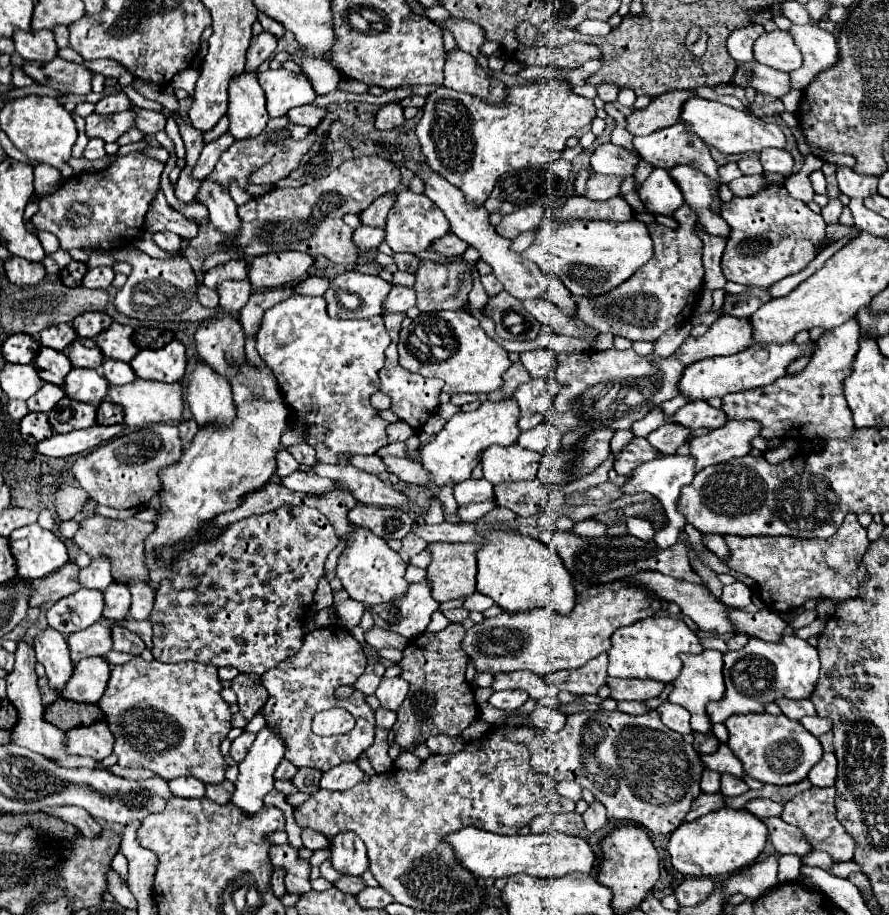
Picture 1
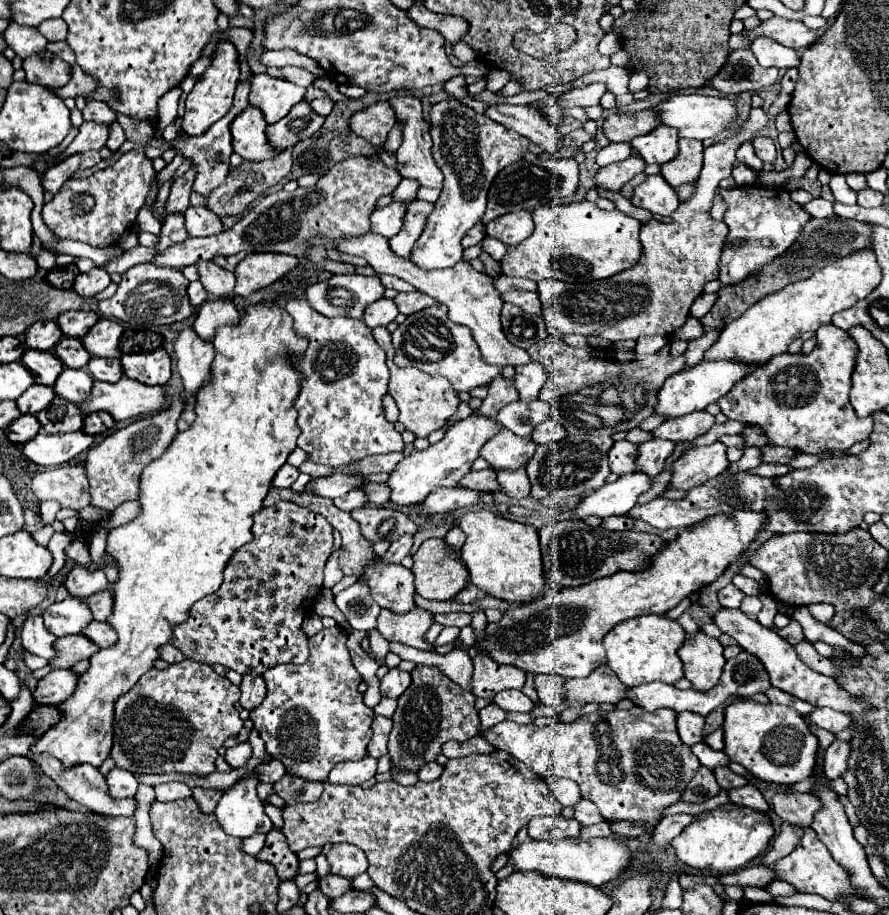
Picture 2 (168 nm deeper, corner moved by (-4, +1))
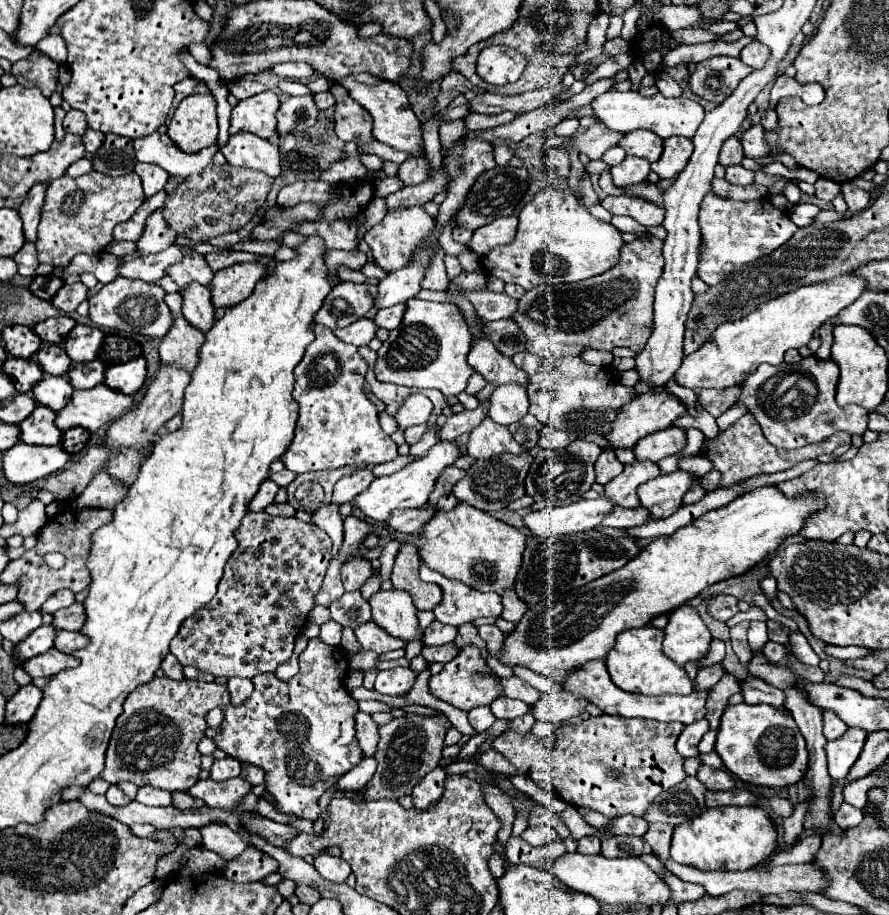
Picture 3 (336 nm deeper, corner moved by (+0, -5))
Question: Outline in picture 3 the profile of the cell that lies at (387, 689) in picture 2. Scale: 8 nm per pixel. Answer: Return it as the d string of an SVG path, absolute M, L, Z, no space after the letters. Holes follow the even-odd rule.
M390 668L390 670L378 672L374 690L380 694L386 694L386 696L402 696L412 688L414 682L416 682L416 674L412 670Z

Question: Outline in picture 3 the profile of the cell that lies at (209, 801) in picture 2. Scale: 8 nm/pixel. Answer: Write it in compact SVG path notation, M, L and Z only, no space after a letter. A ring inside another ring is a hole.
M174 792L172 794L172 804L176 808L202 808L204 806L204 802L198 802L196 798L188 796L186 792Z

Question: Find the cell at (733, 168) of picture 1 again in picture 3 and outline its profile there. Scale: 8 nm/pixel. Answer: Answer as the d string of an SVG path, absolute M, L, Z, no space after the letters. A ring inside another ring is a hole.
M728 166L726 168L726 180L730 184L738 184L738 186L746 186L754 182L754 172L746 170L744 166Z

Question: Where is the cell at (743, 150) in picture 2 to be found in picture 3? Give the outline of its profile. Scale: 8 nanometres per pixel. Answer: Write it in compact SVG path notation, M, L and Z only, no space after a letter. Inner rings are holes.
M730 136L730 138L722 144L718 164L722 164L724 168L726 168L726 166L734 166L734 164L740 164L742 158L744 158L744 152L742 152L740 140L738 140L736 136Z

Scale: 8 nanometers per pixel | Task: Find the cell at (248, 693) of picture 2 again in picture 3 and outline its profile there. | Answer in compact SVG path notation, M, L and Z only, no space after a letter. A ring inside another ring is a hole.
M228 678L228 684L226 684L230 696L232 696L232 702L238 704L238 702L244 702L252 690L254 690L254 684L250 680L244 680L244 678Z

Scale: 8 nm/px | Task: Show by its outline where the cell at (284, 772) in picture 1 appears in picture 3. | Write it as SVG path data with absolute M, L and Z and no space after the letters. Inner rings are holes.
M248 766L248 768L242 768L242 774L240 774L244 780L248 780L250 784L262 784L262 778L264 778L264 774L262 774L262 770L258 770L258 766Z

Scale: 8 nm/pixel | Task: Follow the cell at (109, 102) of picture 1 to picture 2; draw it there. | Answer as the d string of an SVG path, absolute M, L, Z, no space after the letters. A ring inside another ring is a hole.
M88 100L88 106L84 108L82 116L84 120L94 120L100 124L112 124L116 120L116 112L106 102L100 100Z

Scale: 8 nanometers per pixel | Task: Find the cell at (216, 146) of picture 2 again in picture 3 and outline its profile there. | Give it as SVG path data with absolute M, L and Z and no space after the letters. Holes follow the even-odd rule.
M160 132L136 138L134 148L136 148L138 162L158 164L170 176L180 176L180 178L186 178L186 176L210 166L212 156L218 150L218 146L214 144L208 150L202 150L198 154L186 154L186 152L178 150L166 134L160 134Z

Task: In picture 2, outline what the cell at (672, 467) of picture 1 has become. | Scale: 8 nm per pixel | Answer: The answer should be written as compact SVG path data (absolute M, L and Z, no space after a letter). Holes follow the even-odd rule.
M632 472L620 476L612 484L604 484L590 496L586 496L580 506L574 510L574 518L586 518L586 516L620 516L626 514L634 504L636 498L644 492L648 492L654 484L654 478L646 472Z

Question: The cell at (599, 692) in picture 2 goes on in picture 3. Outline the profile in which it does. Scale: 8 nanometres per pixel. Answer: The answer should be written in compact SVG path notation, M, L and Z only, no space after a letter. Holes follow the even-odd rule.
M566 690L558 694L542 694L538 702L532 706L532 714L536 720L560 724L562 720L580 716L586 708L586 698L578 698Z

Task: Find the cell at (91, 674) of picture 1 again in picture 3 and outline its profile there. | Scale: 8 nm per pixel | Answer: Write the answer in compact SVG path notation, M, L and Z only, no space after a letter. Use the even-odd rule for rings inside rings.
M28 684L18 688L18 692L6 700L6 724L28 724L42 700L42 690Z

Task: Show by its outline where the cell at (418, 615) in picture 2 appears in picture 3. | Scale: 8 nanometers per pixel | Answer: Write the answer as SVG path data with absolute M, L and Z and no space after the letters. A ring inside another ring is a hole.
M372 620L362 624L362 626L358 626L354 630L354 634L356 634L356 640L358 640L362 650L372 650L376 654L384 654L384 652L390 652L390 650L406 648L406 642L402 642L398 638L390 638L390 634L386 634Z

